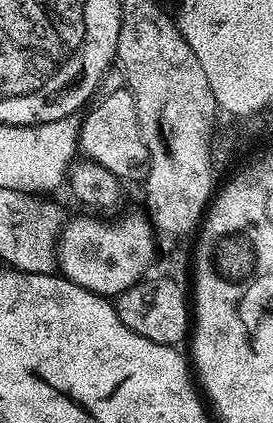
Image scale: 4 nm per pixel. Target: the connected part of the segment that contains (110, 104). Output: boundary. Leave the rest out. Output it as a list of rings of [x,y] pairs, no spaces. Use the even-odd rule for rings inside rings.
[[[121,86],[116,92],[107,92],[104,100],[86,117],[82,117],[79,125],[79,147],[82,155],[94,164],[100,164],[120,180],[130,181],[130,176],[135,176],[144,171],[147,166],[147,147],[141,138],[141,126],[137,126],[137,106],[133,102],[133,94]]]

